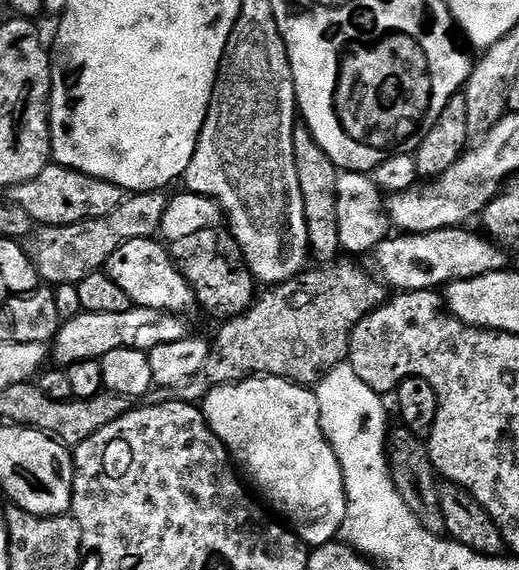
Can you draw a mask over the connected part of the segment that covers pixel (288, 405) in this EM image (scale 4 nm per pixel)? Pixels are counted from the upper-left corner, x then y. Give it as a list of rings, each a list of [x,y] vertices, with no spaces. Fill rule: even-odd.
[[[246,378],[211,390],[204,397],[202,413],[213,436],[228,450],[235,465],[252,477],[265,500],[281,514],[279,517],[305,547],[326,546],[337,537],[348,503],[344,496],[344,477],[330,444],[320,431],[320,411],[316,409],[316,395],[311,389],[284,378]]]

